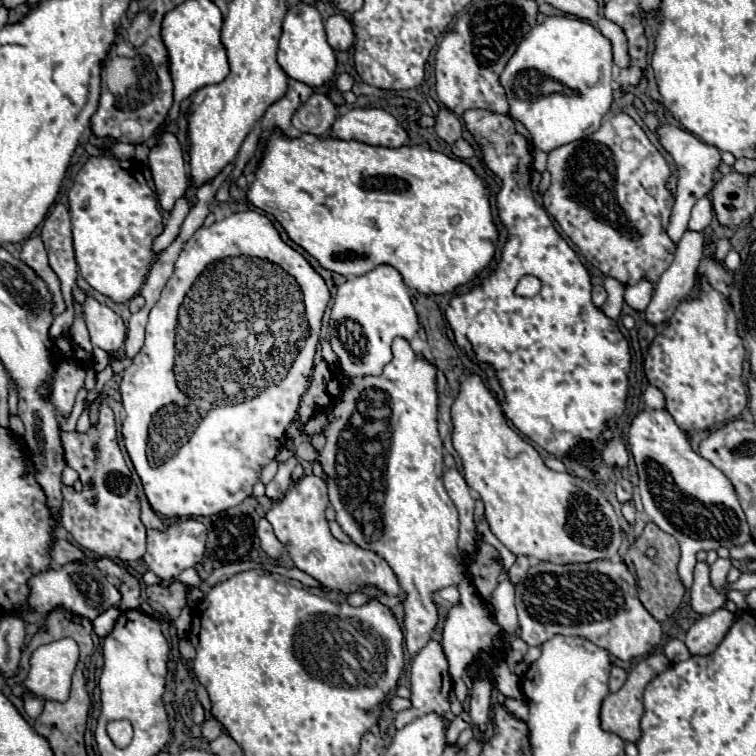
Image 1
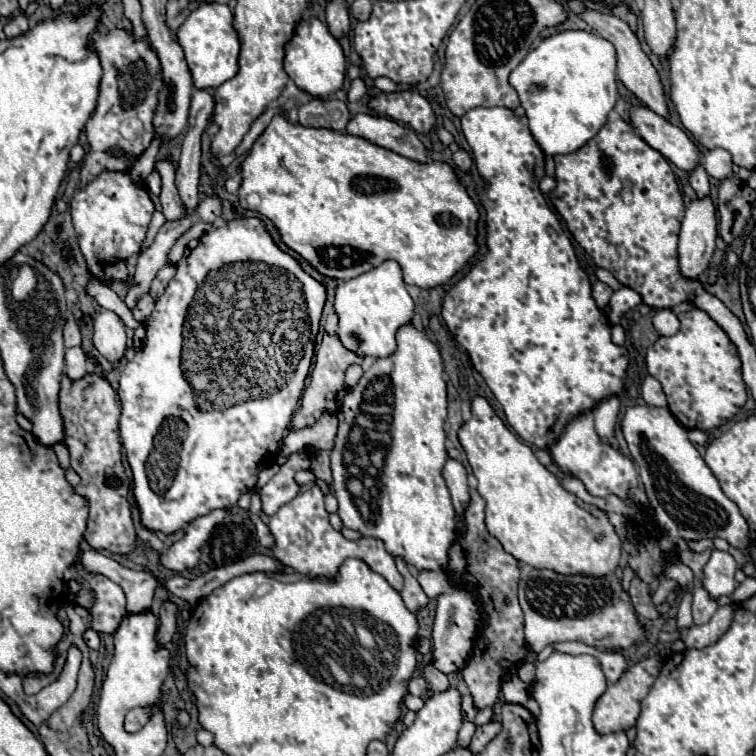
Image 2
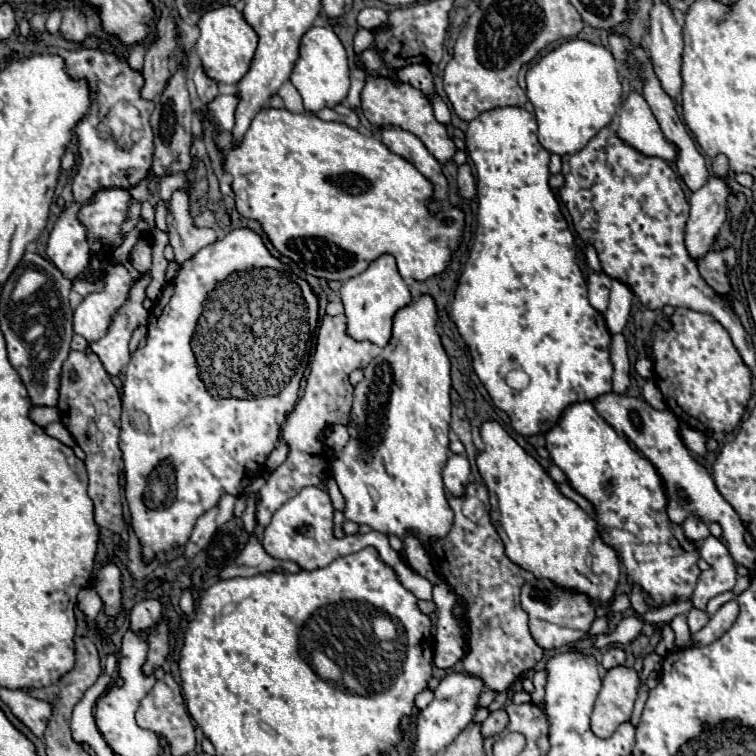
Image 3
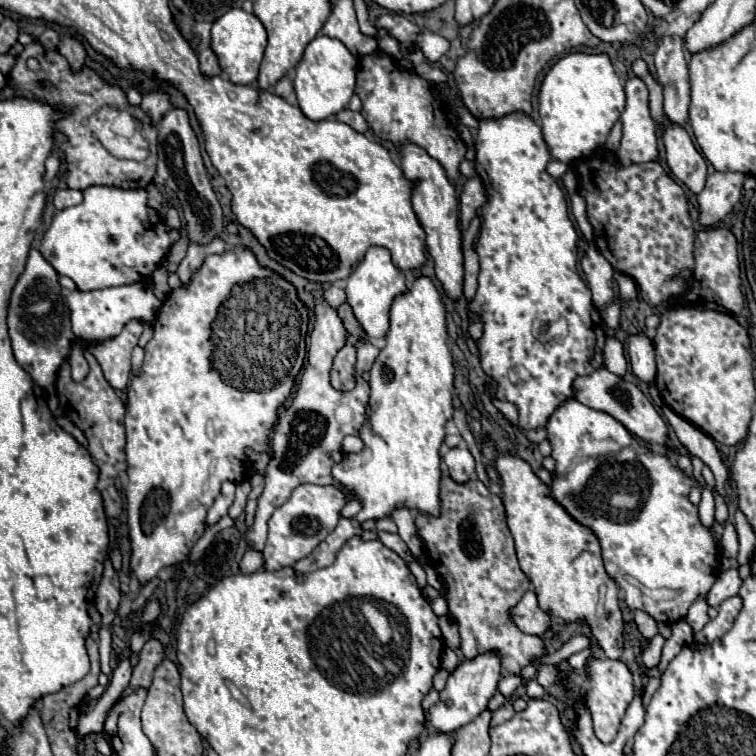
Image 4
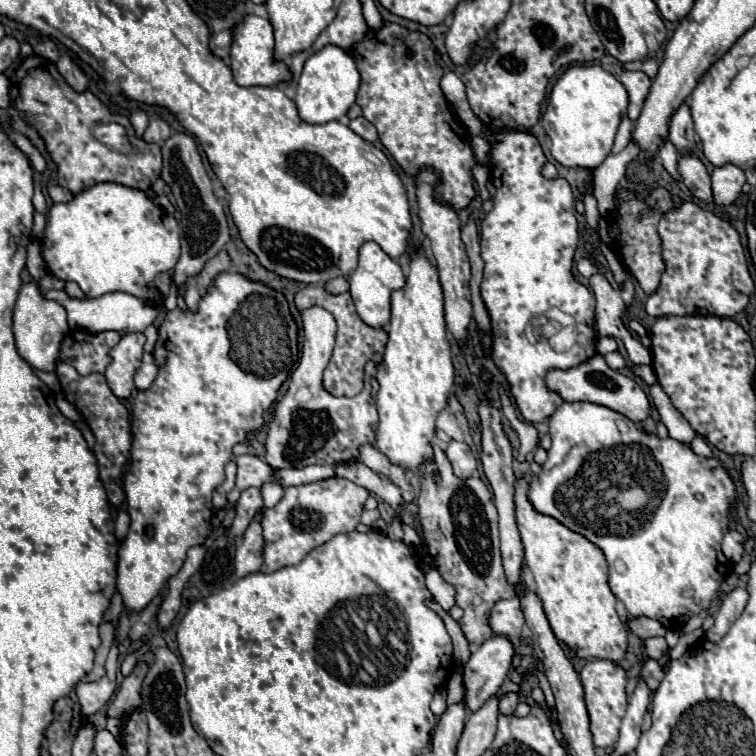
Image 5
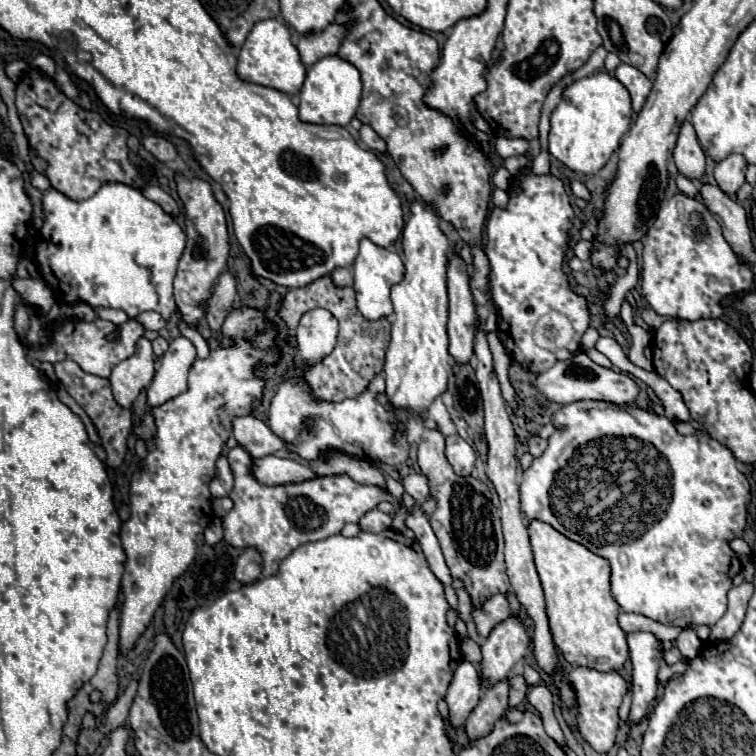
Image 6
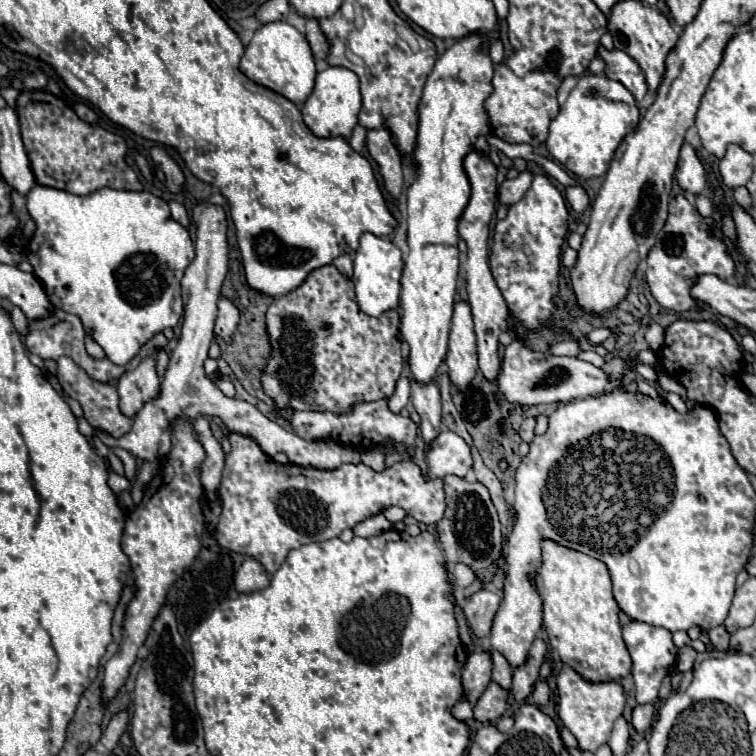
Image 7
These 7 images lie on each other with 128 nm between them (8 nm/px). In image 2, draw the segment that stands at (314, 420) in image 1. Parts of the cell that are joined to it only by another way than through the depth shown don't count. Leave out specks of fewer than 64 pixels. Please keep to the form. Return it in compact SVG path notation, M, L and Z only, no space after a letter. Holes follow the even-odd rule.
M324 412L312 426L302 430L288 430L282 440L282 454L290 456L298 450L332 450L332 440L336 436L338 420L334 414Z

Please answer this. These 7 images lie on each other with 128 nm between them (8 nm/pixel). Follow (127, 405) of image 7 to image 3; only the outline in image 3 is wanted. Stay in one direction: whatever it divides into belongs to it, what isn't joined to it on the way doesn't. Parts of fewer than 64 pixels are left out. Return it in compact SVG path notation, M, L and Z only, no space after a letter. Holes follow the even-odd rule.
M140 274L128 292L128 300L112 316L106 336L90 344L92 352L102 360L108 374L120 374L126 368L130 360L130 336L138 324L146 324L148 320L148 310L142 306L146 300L148 284L150 274Z

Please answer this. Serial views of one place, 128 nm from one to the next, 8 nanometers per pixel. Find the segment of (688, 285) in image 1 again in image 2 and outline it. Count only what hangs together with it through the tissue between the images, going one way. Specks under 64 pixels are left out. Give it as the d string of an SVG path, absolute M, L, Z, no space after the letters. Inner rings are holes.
M710 198L694 200L684 214L678 242L680 276L696 280L710 266L716 246L716 208Z

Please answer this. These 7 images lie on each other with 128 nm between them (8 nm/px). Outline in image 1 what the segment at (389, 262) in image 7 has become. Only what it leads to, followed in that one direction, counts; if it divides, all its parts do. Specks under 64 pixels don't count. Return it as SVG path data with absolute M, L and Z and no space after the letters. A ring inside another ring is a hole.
M378 266L368 274L346 280L338 286L328 336L342 374L350 380L360 376L380 376L382 368L392 360L392 340L412 340L418 334L418 316L410 300L410 292L402 276L392 266Z

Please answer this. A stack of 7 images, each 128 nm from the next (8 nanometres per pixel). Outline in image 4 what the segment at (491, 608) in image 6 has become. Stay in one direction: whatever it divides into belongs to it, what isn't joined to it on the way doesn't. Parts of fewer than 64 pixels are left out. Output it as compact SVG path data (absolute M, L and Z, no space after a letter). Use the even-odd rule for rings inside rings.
M528 590L524 594L524 598L516 604L516 608L512 608L512 620L526 634L534 634L540 638L552 638L554 636L552 618L548 612L544 612L538 606L536 594L532 590Z

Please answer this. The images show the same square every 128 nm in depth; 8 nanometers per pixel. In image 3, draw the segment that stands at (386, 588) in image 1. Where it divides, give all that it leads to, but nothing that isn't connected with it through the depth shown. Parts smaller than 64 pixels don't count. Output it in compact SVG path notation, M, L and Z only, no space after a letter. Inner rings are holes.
M302 488L292 500L288 500L272 516L270 524L264 530L262 546L264 546L264 550L270 556L280 558L280 560L292 560L302 570L318 570L318 568L324 568L332 560L336 560L340 556L346 556L350 552L358 552L362 548L372 546L378 552L380 560L384 564L388 564L396 572L400 584L406 590L410 590L420 600L432 600L432 584L428 584L428 580L424 580L420 574L412 572L412 568L408 564L404 564L404 560L400 558L400 554L390 548L389 538L374 530L367 534L353 534L353 538L352 536L336 538L334 536L332 514L334 514L334 508L332 508L332 502L330 502L330 496L326 494L326 490L322 490L322 488Z

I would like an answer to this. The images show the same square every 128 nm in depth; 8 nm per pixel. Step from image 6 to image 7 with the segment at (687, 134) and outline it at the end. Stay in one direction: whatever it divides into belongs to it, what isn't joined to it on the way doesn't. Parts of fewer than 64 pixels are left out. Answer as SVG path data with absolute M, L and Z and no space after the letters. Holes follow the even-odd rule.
M684 142L682 150L680 150L680 160L676 166L676 180L682 186L682 190L686 190L692 196L704 192L708 186L706 168L704 168L702 160L698 158L696 148L688 142Z

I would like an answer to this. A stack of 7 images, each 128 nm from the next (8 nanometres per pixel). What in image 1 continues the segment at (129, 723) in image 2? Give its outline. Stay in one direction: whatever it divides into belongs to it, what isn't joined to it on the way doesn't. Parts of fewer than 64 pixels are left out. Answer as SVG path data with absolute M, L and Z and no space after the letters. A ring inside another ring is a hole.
M116 720L116 722L110 722L106 726L106 732L110 736L110 740L118 746L118 748L126 748L130 744L130 738L132 738L132 726L128 724L128 720Z

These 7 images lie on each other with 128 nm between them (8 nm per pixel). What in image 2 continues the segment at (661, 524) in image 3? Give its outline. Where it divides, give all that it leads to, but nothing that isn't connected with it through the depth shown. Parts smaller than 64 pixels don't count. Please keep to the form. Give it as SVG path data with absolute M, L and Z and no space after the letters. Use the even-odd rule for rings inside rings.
M592 412L580 414L576 416L564 430L564 434L558 438L558 442L554 442L550 446L550 454L554 458L554 462L568 474L574 474L576 478L580 478L584 482L584 486L588 488L590 494L594 496L608 496L608 494L616 494L622 500L626 500L628 504L634 504L628 500L628 488L638 486L638 472L632 464L630 458L622 456L620 450L612 448L610 444L600 444L600 438L594 430L594 416Z

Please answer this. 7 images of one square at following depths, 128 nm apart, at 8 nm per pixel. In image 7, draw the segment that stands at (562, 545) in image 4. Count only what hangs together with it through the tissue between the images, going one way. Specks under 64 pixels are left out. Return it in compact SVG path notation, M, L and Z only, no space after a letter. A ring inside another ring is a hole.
M544 538L538 576L538 592L544 604L544 626L550 646L558 652L560 660L592 682L624 678L632 670L632 660L622 640L622 628L618 622L620 608L612 596L606 564Z

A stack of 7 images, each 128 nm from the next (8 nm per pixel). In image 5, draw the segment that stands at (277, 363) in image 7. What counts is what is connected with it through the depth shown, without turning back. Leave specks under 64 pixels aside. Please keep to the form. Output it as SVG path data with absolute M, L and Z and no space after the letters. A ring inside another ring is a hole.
M310 284L310 286L302 288L296 294L296 306L298 306L298 310L306 310L310 306L322 306L334 314L334 318L338 322L338 332L336 332L336 346L334 346L332 360L330 360L328 368L324 370L324 388L334 396L356 396L362 390L364 364L368 360L374 360L378 364L384 356L384 348L386 348L386 340L388 340L386 332L376 330L360 320L348 292L334 296L334 294L326 292L322 284L314 284L314 286Z

